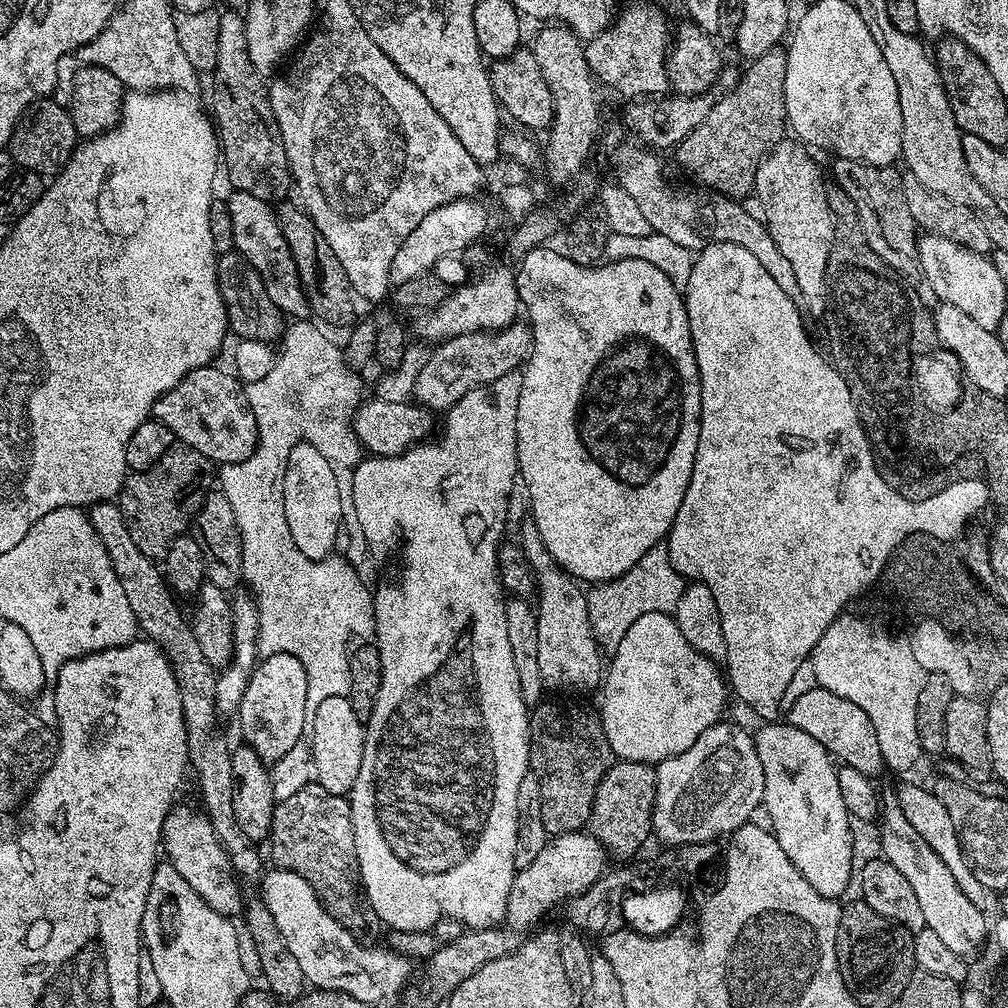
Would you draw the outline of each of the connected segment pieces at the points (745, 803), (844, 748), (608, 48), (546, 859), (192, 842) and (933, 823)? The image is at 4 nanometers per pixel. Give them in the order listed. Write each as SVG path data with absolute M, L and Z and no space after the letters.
M721 722L710 726L694 742L694 746L687 748L682 754L671 756L659 761L655 765L656 769L656 797L654 798L654 810L652 811L652 831L655 839L660 839L664 846L679 846L681 844L706 844L715 841L715 836L727 837L733 832L737 832L743 824L749 823L753 819L755 812L761 811L764 803L764 775L762 774L762 762L758 762L758 750L756 741L751 731L739 728L736 724Z
M817 686L808 690L795 702L786 714L786 718L793 728L798 728L814 738L837 761L843 760L840 762L845 767L856 769L871 780L877 779L876 776L885 771L884 759L873 723L870 722L866 712L849 699L840 698L838 694Z
M636 4L619 13L608 25L608 29L584 44L584 57L593 77L601 85L609 84L616 92L625 92L628 98L656 98L669 91L670 85L666 61L670 49L668 20L652 4Z
M587 831L551 837L542 854L538 854L538 858L530 862L530 866L517 871L506 902L507 927L525 930L531 924L538 923L551 908L559 909L573 896L581 896L583 892L593 888L606 871L604 860L606 861L604 848Z
M173 807L165 820L162 834L163 851L166 850L165 855L176 872L210 908L225 916L233 915L232 912L241 909L242 903L240 904L237 879L232 873L228 855L215 836L207 817L199 811L196 813L180 807Z
M903 783L897 792L894 792L897 803L900 804L901 810L906 814L906 819L914 826L916 833L938 854L939 858L950 868L958 887L962 893L966 894L970 901L974 902L978 910L987 918L996 918L1001 915L1000 903L995 891L989 890L982 882L978 882L974 876L974 870L967 860L964 848L960 844L958 834L954 830L954 822L950 819L950 813L946 806L937 798L935 791L931 787L918 785L916 783Z

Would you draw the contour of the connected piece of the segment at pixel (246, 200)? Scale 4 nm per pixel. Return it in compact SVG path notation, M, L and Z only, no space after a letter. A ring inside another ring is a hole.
M233 191L232 197L227 197L226 203L230 214L230 226L234 230L233 249L240 253L248 261L248 265L258 272L264 283L266 294L270 296L278 310L288 318L304 318L309 315L310 307L308 296L304 293L304 285L300 283L298 272L294 266L294 258L288 249L286 238L282 238L282 230L276 221L276 214L273 205L262 198L256 198L253 194L242 191Z

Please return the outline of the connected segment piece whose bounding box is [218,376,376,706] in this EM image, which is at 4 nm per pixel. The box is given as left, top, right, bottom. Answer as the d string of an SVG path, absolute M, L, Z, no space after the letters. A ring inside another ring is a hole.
M280 376L276 380L268 380L268 384L247 385L248 402L258 426L260 439L255 450L242 462L225 464L218 472L218 488L230 502L234 510L236 525L240 531L242 542L242 576L252 589L251 595L258 609L258 638L256 651L261 657L276 654L288 654L302 662L302 670L306 670L308 679L308 703L315 706L324 698L347 696L350 690L350 666L348 658L353 647L355 636L371 637L376 630L376 619L372 609L373 593L362 586L343 555L332 554L327 560L307 560L298 550L292 537L290 526L286 522L284 495L280 492L280 476L276 472L268 472L264 476L264 444L288 444L288 440L296 441L296 404L272 404L275 400L288 400L292 392L288 388L280 388ZM272 436L288 436L288 440L272 440Z

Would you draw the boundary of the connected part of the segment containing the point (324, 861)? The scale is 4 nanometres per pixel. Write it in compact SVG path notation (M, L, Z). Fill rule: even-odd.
M315 782L302 786L296 794L277 803L272 815L271 844L277 869L301 875L323 901L324 909L342 924L347 925L355 918L356 892L358 896L358 880L354 875L356 851L352 806L345 797L330 794Z

